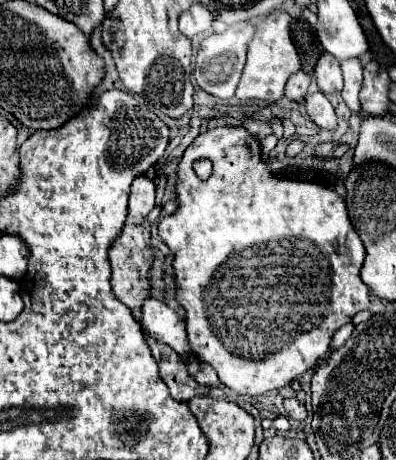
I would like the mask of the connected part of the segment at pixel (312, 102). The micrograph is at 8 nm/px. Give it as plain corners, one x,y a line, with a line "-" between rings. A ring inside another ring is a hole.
316,92
316,94
306,96
306,98
304,98
304,106
306,106
308,116
314,120
314,124
316,124
318,128
336,130
336,126
338,126
336,112
334,112
330,100
328,100
322,92

